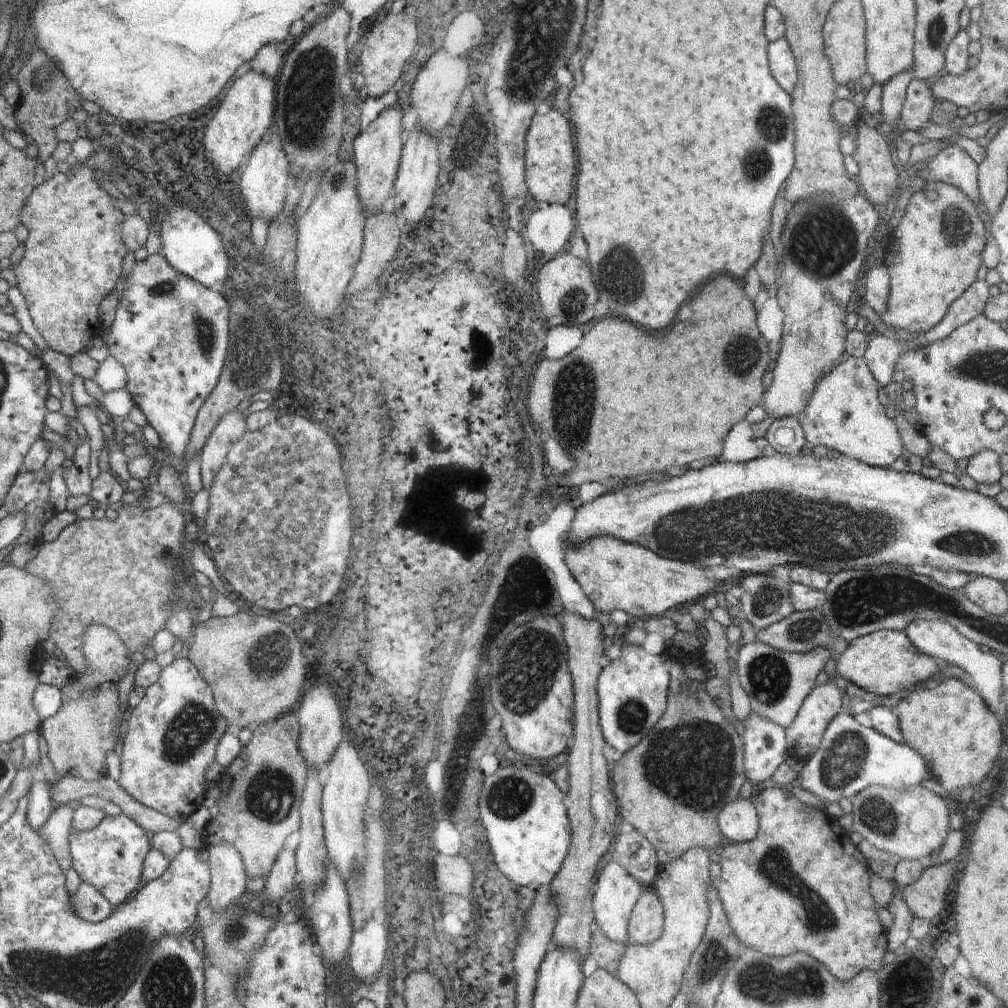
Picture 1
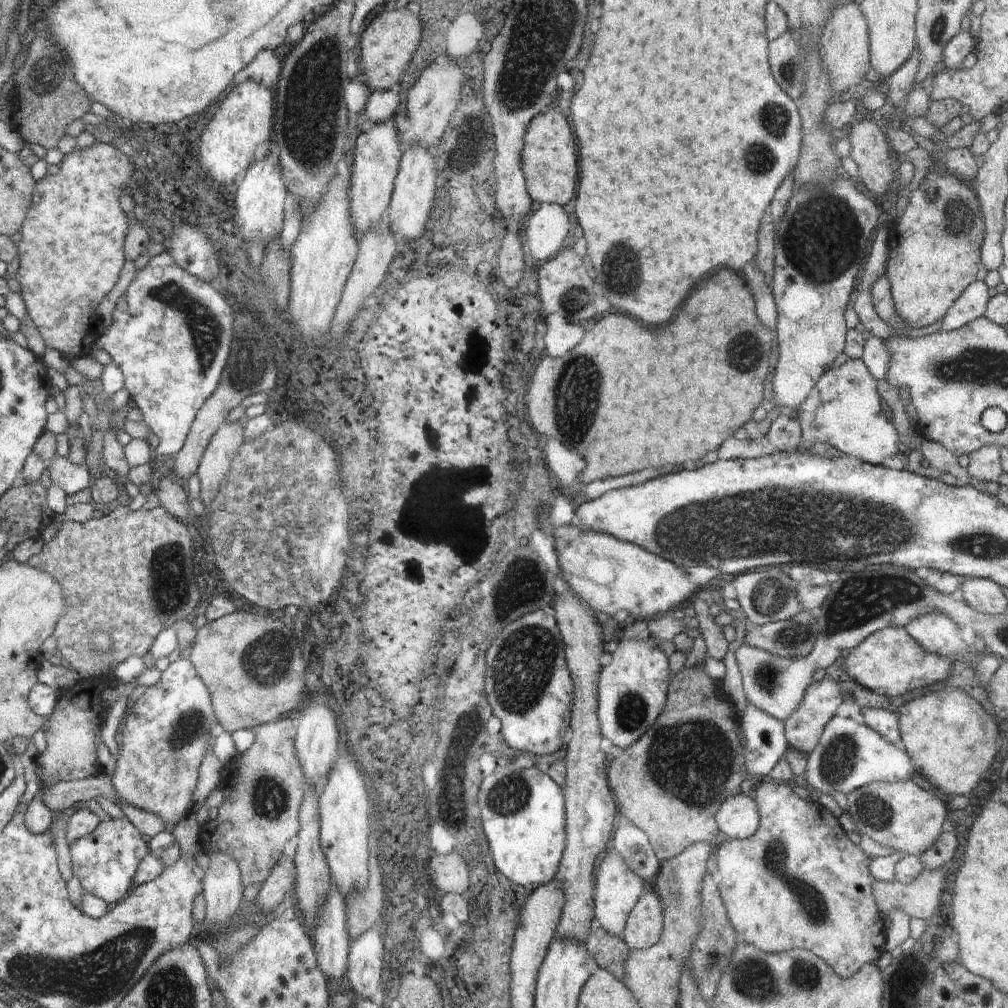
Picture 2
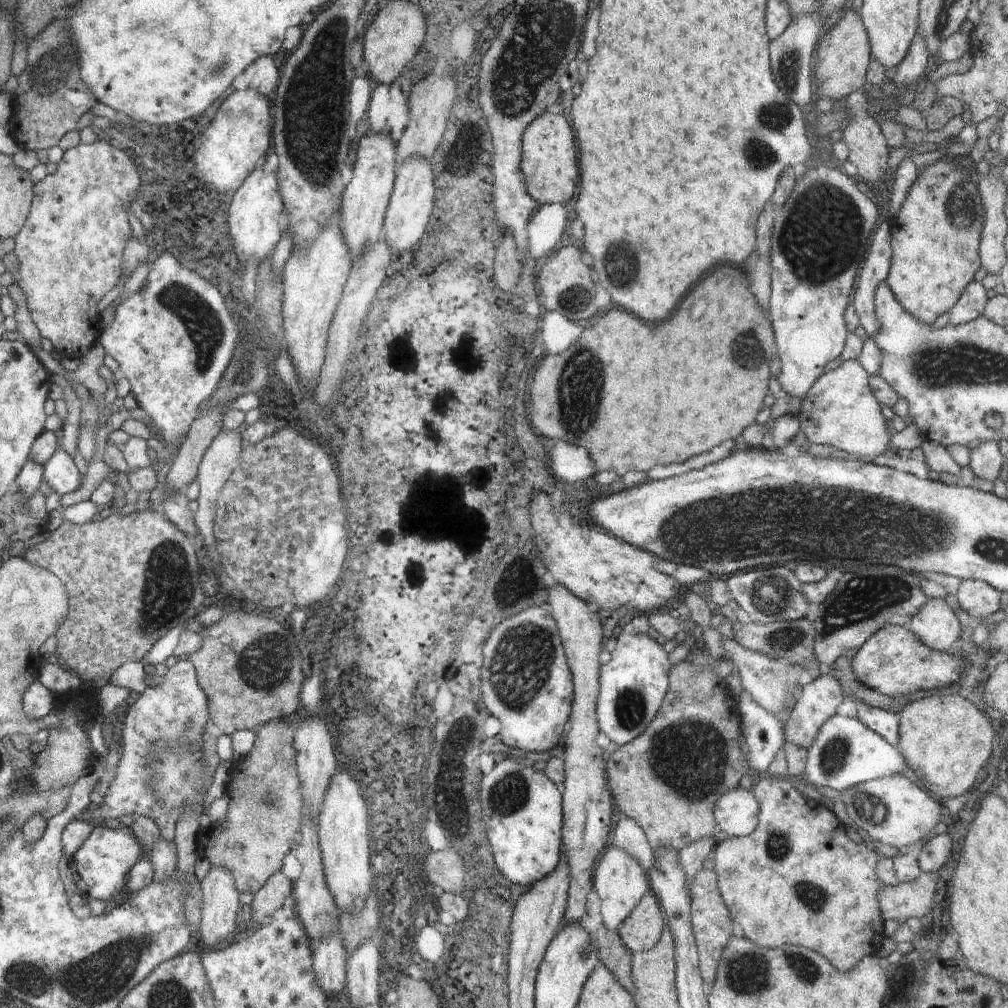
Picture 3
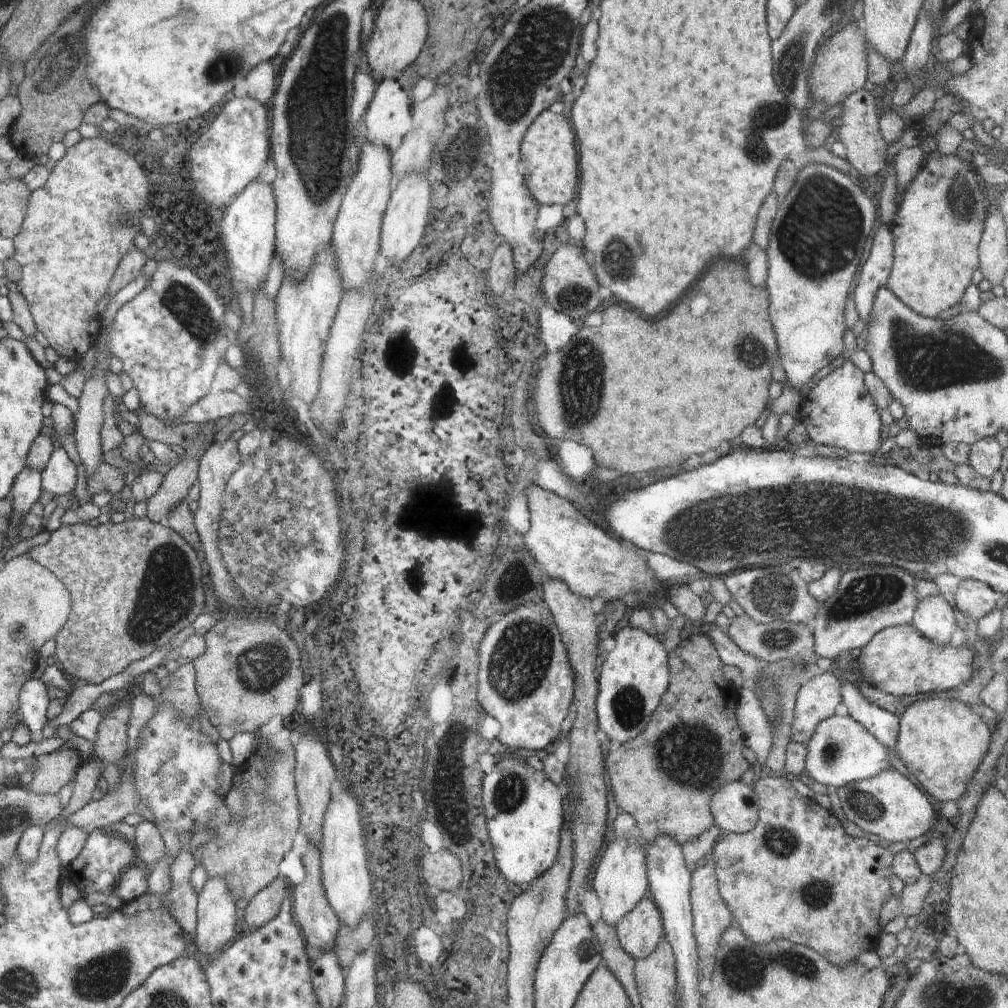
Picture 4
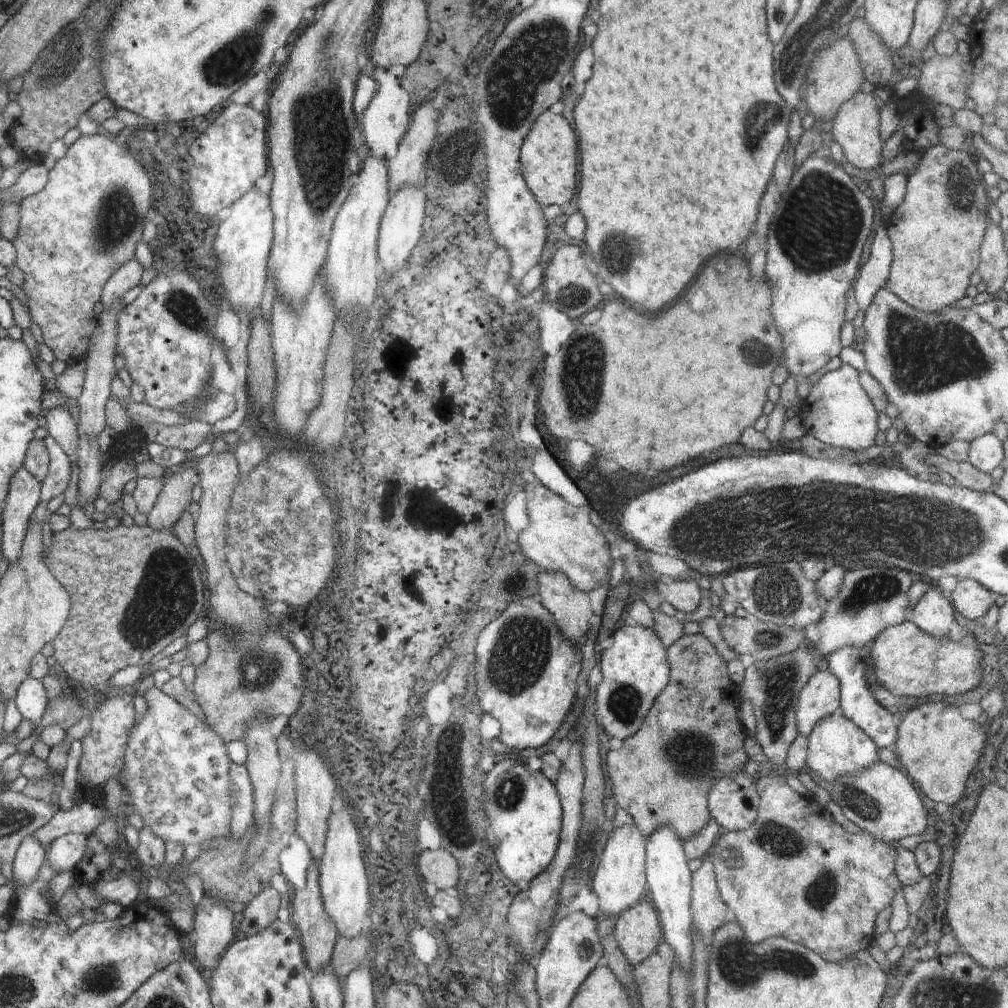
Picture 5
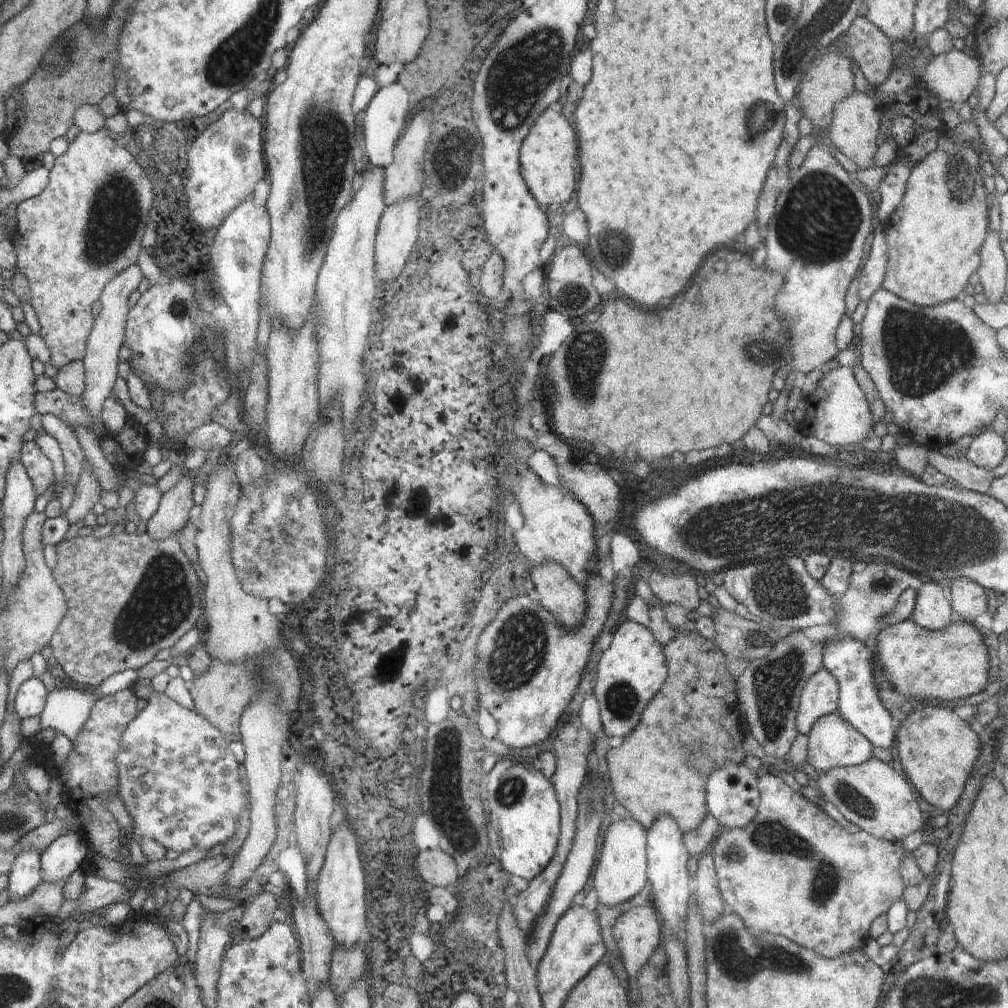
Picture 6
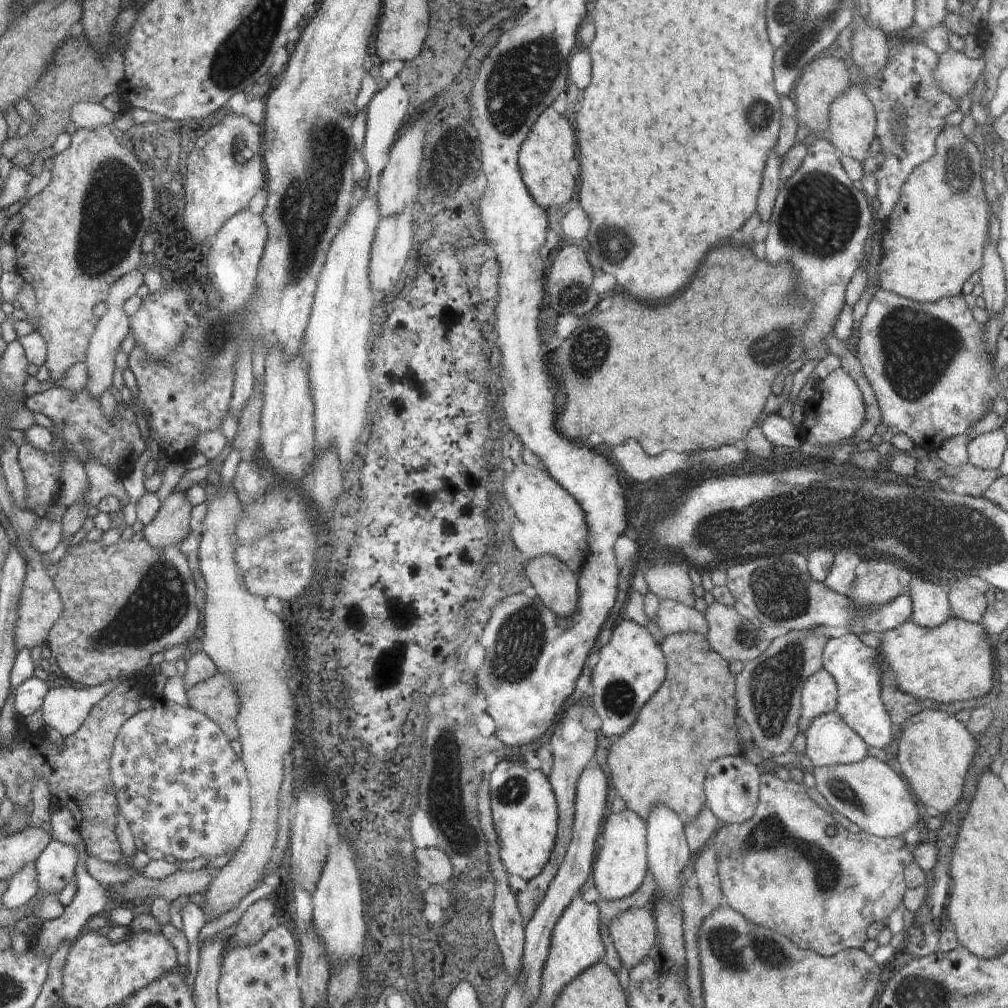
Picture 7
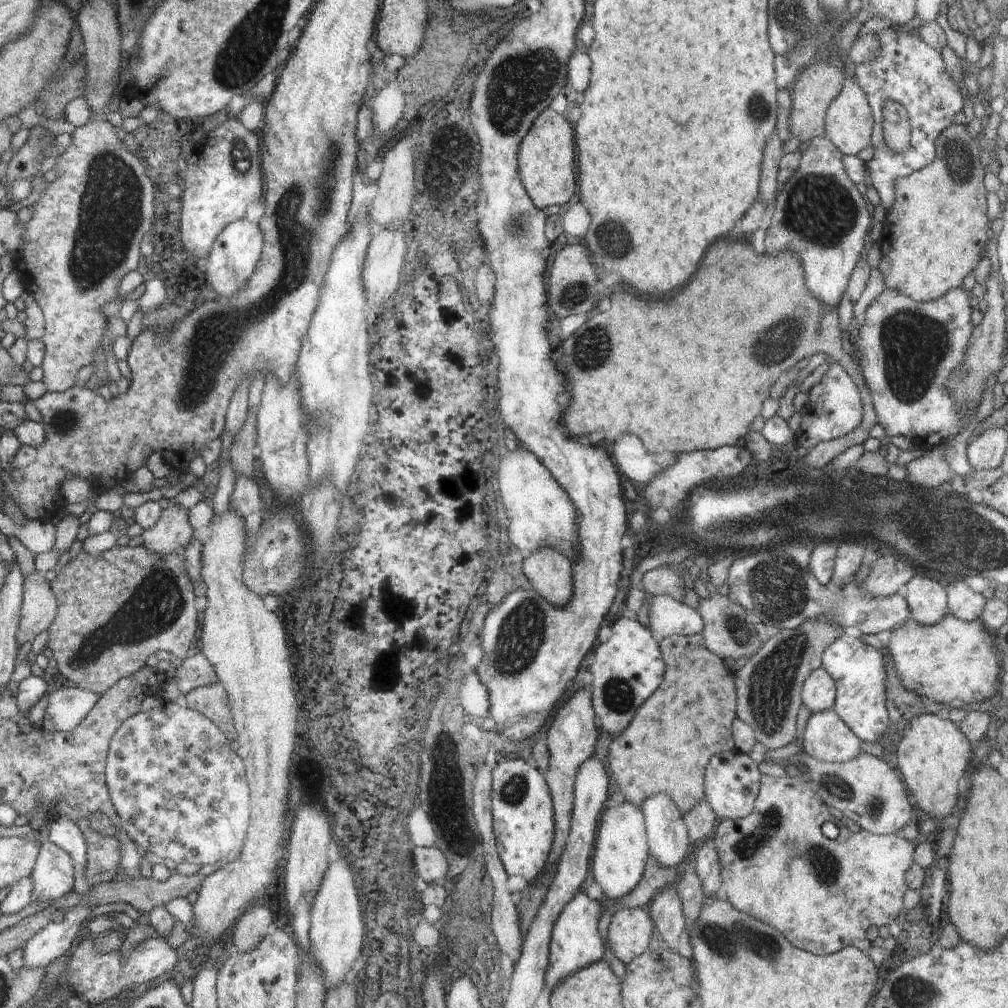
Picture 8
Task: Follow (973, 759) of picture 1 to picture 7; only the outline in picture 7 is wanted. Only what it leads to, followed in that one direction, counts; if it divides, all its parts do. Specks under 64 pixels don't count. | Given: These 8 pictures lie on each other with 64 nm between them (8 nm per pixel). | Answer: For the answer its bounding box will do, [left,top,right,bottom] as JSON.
[898,709,980,813]

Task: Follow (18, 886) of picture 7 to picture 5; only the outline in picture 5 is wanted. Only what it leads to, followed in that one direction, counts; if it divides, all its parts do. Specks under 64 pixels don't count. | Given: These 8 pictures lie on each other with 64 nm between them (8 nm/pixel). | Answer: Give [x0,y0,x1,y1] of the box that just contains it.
[12,833,45,888]

